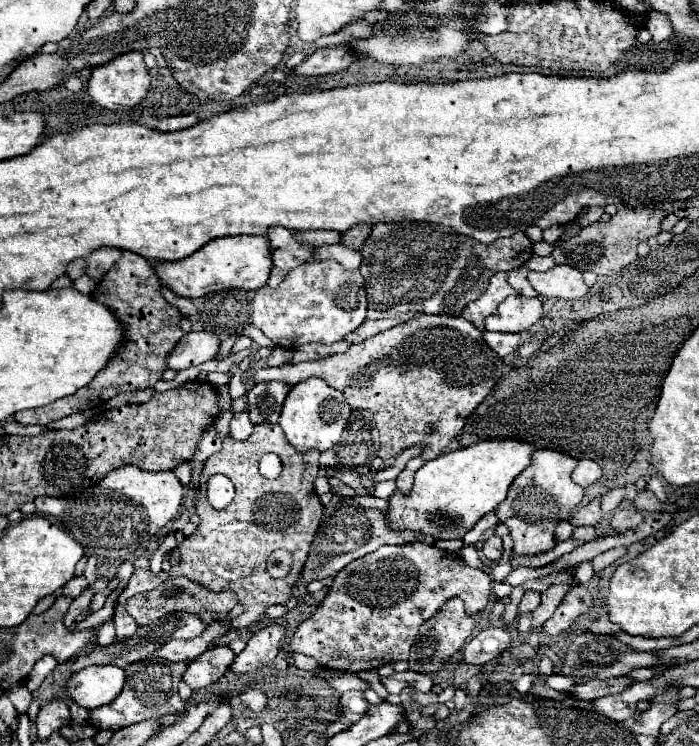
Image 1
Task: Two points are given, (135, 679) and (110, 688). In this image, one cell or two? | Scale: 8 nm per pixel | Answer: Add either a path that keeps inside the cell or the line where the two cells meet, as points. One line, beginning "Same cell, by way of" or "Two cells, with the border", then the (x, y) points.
Two cells, with the border (89, 711), (106, 704), (111, 704), (112, 700), (115, 700), (120, 695), (126, 681), (124, 669)

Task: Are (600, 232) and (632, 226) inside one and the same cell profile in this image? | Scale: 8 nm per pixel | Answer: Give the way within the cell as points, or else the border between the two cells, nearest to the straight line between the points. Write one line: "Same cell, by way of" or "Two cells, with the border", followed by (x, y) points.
Same cell, by way of (616, 230)

